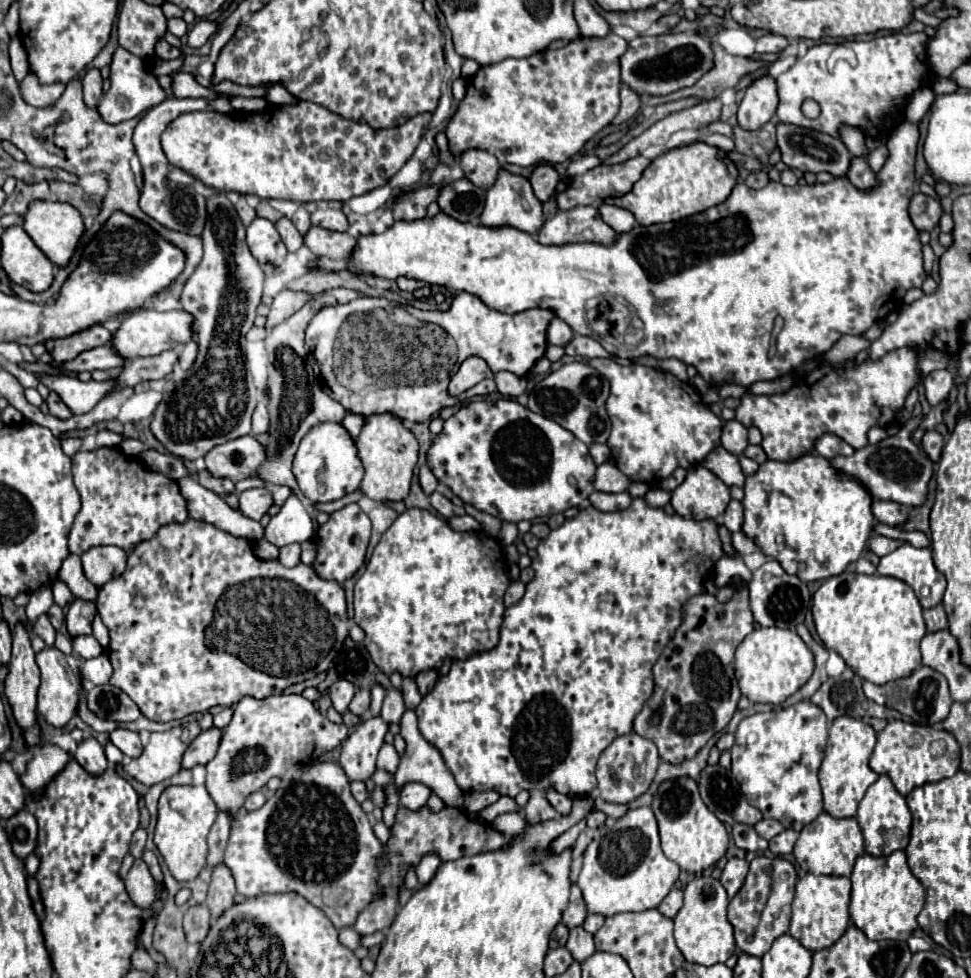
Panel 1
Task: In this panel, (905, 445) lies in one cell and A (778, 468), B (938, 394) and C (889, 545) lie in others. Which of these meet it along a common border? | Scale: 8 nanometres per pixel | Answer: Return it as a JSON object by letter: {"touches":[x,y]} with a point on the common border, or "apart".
{"A":{"touches":[853,477]},"B":"apart","C":"apart"}

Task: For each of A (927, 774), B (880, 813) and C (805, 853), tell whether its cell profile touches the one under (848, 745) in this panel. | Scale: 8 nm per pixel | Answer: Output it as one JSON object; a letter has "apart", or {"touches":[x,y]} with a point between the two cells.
{"A":{"touches":[870,757]},"B":{"touches":[864,795]},"C":{"touches":[837,817]}}

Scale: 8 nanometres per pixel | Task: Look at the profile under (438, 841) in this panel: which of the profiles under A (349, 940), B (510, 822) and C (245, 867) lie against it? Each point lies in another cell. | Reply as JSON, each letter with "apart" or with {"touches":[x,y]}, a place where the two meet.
{"A":{"touches":[357,931]},"B":{"touches":[500,831]},"C":{"touches":[375,885]}}

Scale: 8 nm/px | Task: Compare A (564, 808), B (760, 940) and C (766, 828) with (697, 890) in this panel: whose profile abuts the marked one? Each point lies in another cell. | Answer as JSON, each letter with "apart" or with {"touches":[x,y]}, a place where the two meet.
{"A":"apart","B":{"touches":[731,926]},"C":"apart"}

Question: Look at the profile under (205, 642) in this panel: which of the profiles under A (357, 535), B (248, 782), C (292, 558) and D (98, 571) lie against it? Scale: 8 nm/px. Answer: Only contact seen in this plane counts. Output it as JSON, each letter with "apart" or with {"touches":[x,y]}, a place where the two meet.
{"A":{"touches":[323,577]},"B":{"touches":[257,698]},"C":{"touches":[286,566]},"D":{"touches":[118,576]}}

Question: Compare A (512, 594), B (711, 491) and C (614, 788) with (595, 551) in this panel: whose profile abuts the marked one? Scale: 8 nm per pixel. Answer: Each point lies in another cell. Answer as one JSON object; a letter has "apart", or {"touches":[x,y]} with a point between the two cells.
{"A":{"touches":[519,599]},"B":{"touches":[695,517]},"C":{"touches":[602,752]}}

